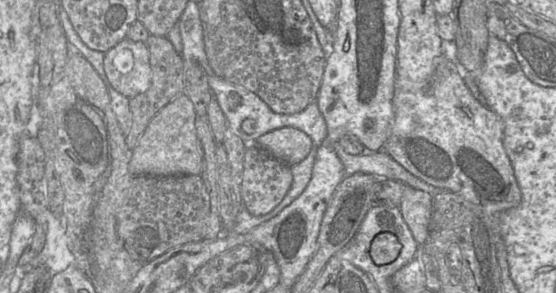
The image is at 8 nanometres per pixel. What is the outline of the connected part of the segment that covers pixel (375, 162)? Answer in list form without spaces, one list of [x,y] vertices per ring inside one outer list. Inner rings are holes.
[[[339,142],[334,144],[334,149],[343,163],[345,176],[365,173],[378,179],[395,180],[422,191],[422,185],[405,174],[399,163],[384,151],[365,151],[362,154],[351,155],[342,148]]]

